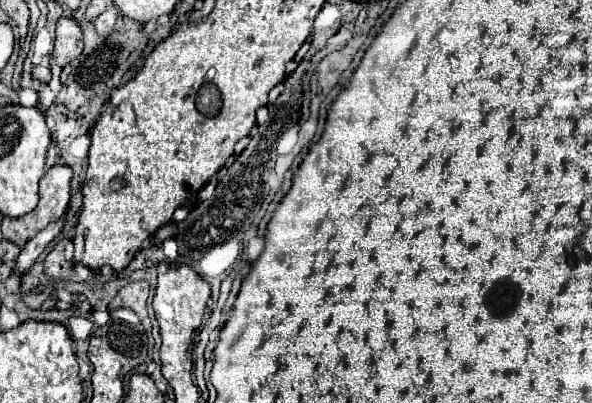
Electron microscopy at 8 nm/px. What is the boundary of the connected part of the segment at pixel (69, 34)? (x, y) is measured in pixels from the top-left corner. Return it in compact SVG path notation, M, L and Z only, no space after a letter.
M65 16L57 22L57 36L55 36L55 50L53 50L53 62L59 68L69 66L79 54L83 52L83 40L81 40L81 28L75 20L67 20Z

